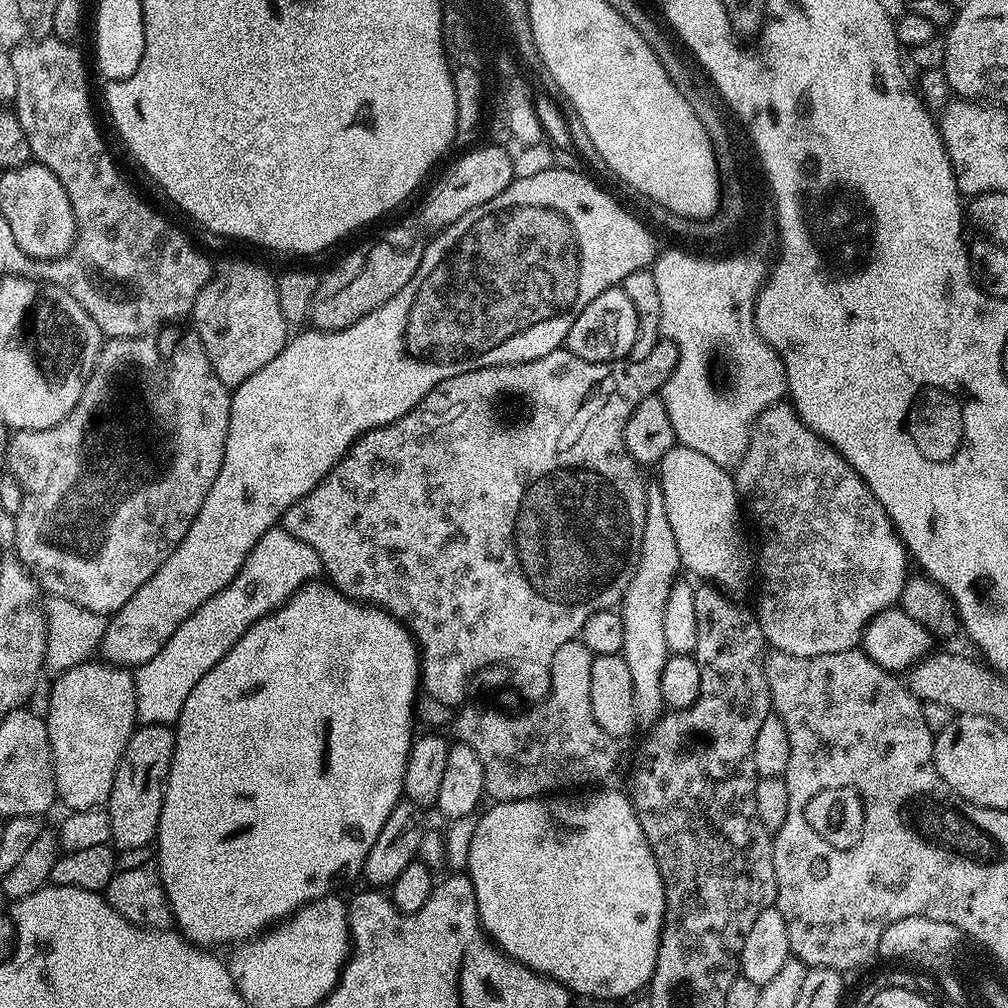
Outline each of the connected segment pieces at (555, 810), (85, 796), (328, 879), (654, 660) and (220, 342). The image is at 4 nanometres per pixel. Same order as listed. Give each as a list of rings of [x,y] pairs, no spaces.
[[[588,790],[583,794],[552,794],[547,798],[535,800],[506,800],[493,803],[493,808],[488,813],[483,813],[477,822],[477,830],[473,842],[470,843],[466,874],[474,886],[480,925],[505,956],[509,956],[518,964],[527,964],[541,976],[557,980],[569,993],[597,996],[600,1000],[623,1001],[625,998],[635,997],[639,988],[647,989],[654,974],[660,931],[664,925],[664,883],[631,799],[625,793],[623,796],[620,792],[596,791],[600,790]]]
[[[107,662],[75,664],[59,673],[48,692],[46,723],[59,803],[73,812],[104,808],[126,742],[138,727],[136,681],[127,667]]]
[[[309,582],[303,584],[281,608],[275,608],[269,616],[263,616],[261,620],[254,622],[254,626],[250,626],[250,630],[246,630],[246,634],[242,634],[242,638],[238,638],[238,642],[234,642],[232,649],[210,671],[202,674],[198,686],[194,686],[194,690],[190,690],[190,698],[186,698],[186,706],[182,706],[182,714],[175,722],[176,745],[174,746],[174,754],[172,755],[172,765],[168,771],[168,778],[164,786],[164,801],[162,802],[162,814],[160,815],[158,830],[156,831],[154,851],[156,853],[156,862],[160,866],[160,877],[164,883],[164,889],[172,907],[172,918],[175,927],[181,936],[191,940],[193,944],[212,946],[208,944],[224,944],[227,940],[236,940],[235,942],[250,940],[254,936],[259,936],[261,932],[279,924],[281,920],[287,920],[303,904],[309,904],[312,900],[321,900],[323,896],[329,895],[333,891],[332,883],[343,872],[359,873],[363,869],[366,862],[366,854],[370,854],[370,846],[374,846],[378,834],[382,831],[382,826],[386,826],[386,818],[390,818],[390,810],[394,810],[394,806],[404,796],[406,764],[414,743],[412,722],[414,723],[414,709],[418,703],[416,688],[418,692],[418,689],[421,687],[421,655],[418,651],[418,645],[413,633],[401,621],[397,620],[396,617],[392,616],[389,612],[385,612],[383,608],[365,606],[361,601],[351,600],[349,596],[343,596],[331,583],[320,583]]]
[[[649,483],[646,488],[646,527],[642,529],[640,561],[634,570],[634,578],[630,578],[630,586],[626,586],[624,598],[618,605],[624,630],[622,655],[626,666],[630,666],[630,678],[634,678],[636,718],[644,726],[655,724],[666,708],[662,696],[662,670],[670,653],[666,646],[664,615],[666,598],[670,598],[672,585],[681,572],[678,541],[674,539],[670,518],[666,518],[666,502],[662,498],[662,490],[659,483]]]
[[[232,260],[213,271],[212,277],[202,286],[202,290],[196,295],[196,301],[190,313],[194,330],[200,335],[202,346],[210,358],[210,366],[214,374],[229,389],[236,389],[250,374],[258,374],[266,362],[278,358],[285,344],[290,339],[290,325],[284,320],[282,310],[278,306],[278,294],[276,293],[277,277],[271,276],[260,264],[251,264],[248,260]]]

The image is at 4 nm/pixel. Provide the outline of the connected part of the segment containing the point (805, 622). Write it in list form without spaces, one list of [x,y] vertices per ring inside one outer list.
[[[781,402],[773,404],[760,417],[756,419],[756,427],[752,430],[752,437],[748,443],[746,454],[735,465],[734,479],[736,482],[736,493],[740,496],[740,503],[743,511],[752,519],[752,524],[756,527],[756,532],[760,535],[760,552],[758,548],[758,580],[760,576],[760,597],[754,603],[756,617],[760,619],[762,634],[765,641],[775,651],[785,652],[798,658],[810,658],[811,656],[821,656],[822,654],[838,654],[842,650],[856,648],[863,641],[864,631],[869,622],[880,612],[885,612],[899,601],[902,594],[902,586],[907,582],[910,575],[910,557],[908,549],[900,540],[900,535],[896,532],[896,527],[890,522],[886,510],[882,510],[882,504],[870,490],[870,486],[834,450],[834,446],[827,444],[814,430],[810,430],[800,421],[800,415],[791,403]]]

